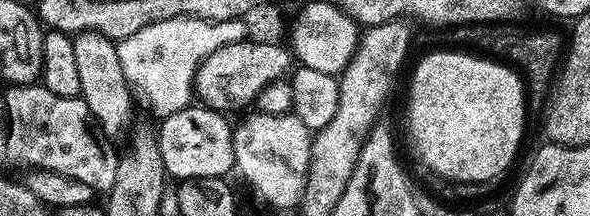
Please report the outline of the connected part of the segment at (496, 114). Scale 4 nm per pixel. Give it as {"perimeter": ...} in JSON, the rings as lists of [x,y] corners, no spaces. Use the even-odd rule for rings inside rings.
{"perimeter":[[[444,48],[433,50],[426,58],[417,62],[413,70],[413,79],[409,82],[409,134],[421,153],[421,158],[437,174],[450,178],[453,184],[462,183],[492,183],[492,178],[497,178],[513,162],[517,149],[521,146],[521,137],[525,134],[525,110],[527,111],[527,87],[518,71],[512,65],[501,60],[494,60],[489,56],[482,56],[477,52],[466,52],[461,48]]]}

